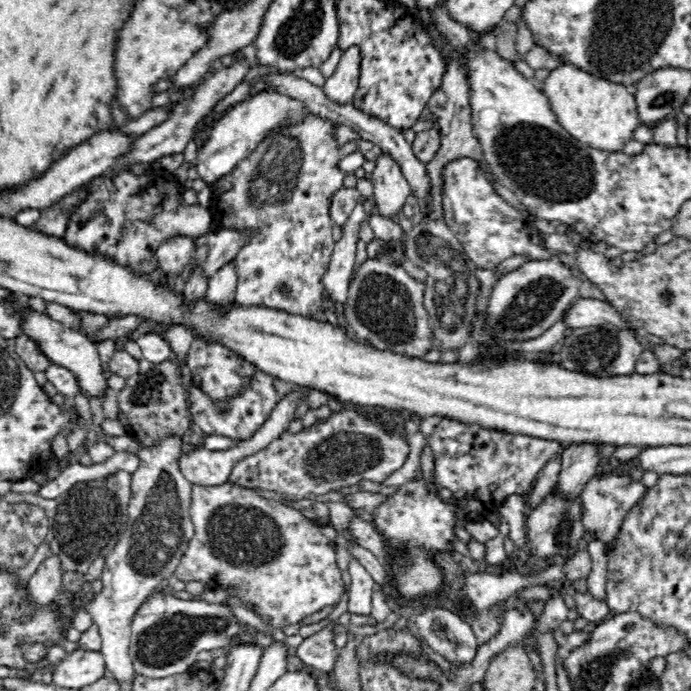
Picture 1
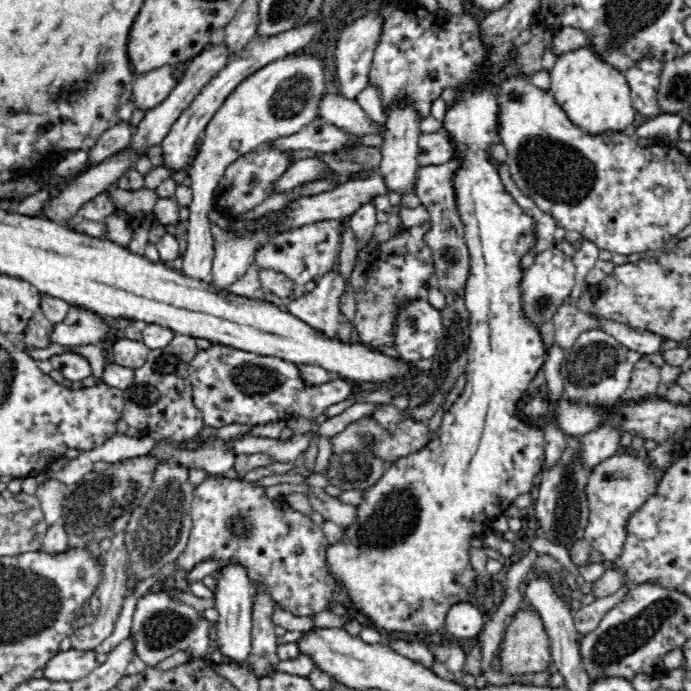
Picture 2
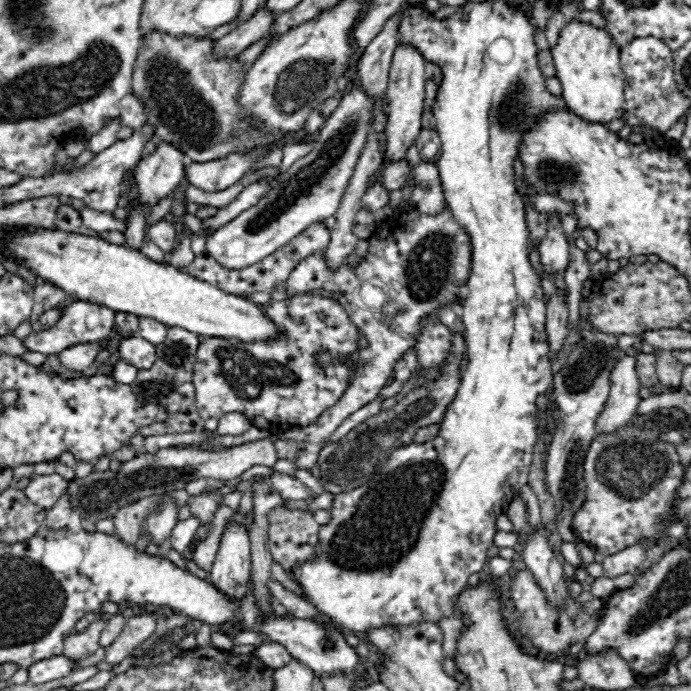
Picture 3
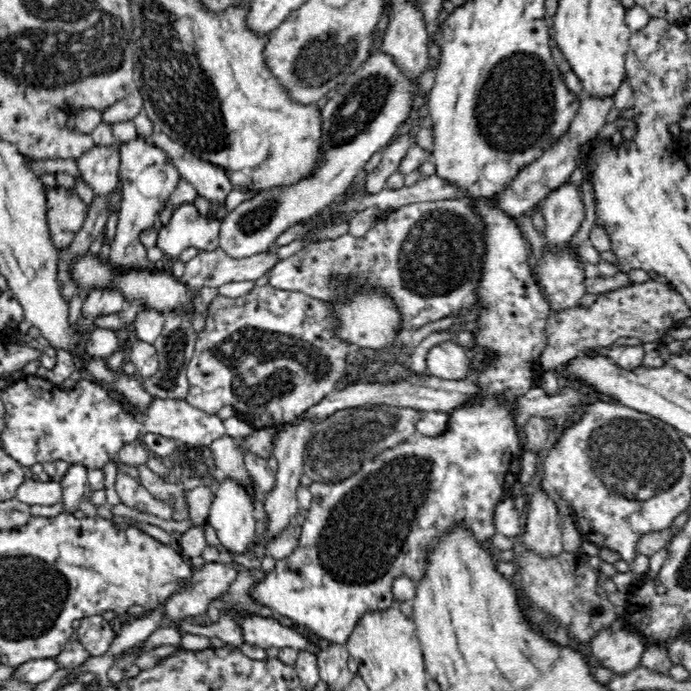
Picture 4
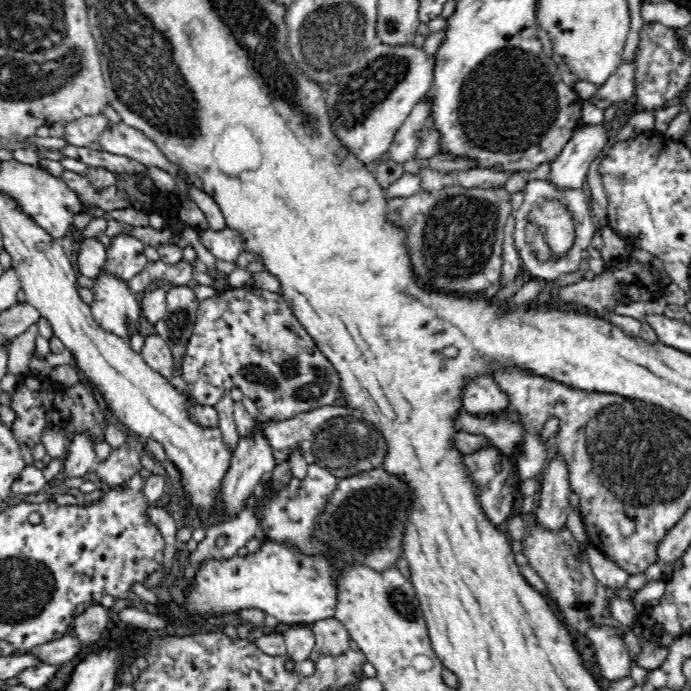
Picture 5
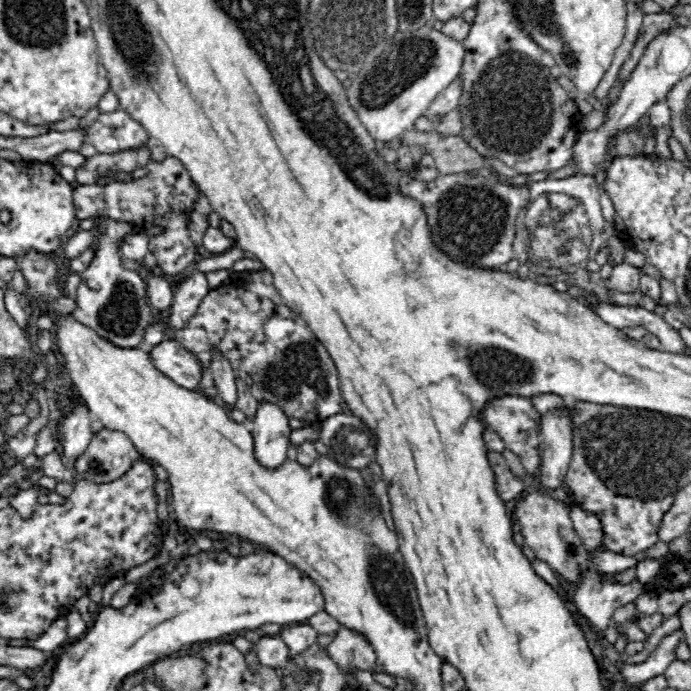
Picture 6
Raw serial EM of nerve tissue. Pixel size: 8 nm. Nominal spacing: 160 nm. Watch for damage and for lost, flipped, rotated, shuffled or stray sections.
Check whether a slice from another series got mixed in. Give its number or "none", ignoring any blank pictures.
none

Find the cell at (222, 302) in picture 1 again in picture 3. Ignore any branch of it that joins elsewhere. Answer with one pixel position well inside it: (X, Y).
(311, 190)

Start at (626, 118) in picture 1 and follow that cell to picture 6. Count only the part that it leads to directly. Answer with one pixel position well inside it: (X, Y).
(575, 9)

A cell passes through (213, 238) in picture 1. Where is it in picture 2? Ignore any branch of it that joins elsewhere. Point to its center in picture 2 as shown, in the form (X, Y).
(341, 203)

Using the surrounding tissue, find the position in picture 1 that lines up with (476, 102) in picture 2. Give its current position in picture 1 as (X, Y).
(464, 96)

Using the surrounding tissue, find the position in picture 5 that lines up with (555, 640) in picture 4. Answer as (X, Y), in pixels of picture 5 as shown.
(558, 653)

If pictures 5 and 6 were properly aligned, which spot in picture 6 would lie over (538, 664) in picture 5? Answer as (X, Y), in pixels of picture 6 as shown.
(529, 651)

